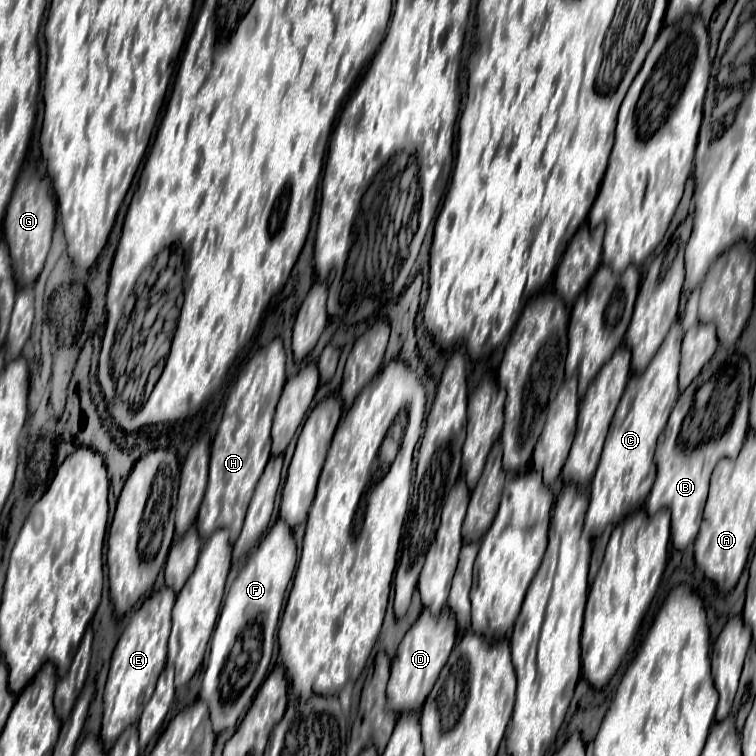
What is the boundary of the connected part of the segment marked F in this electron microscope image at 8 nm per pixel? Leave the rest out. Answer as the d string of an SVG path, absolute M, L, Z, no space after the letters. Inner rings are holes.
M277 521L271 531L261 539L261 543L257 545L257 549L249 555L249 559L245 561L239 577L233 583L233 591L227 593L223 609L221 609L221 617L217 621L215 633L211 637L211 657L205 669L205 677L203 677L203 685L201 685L201 693L199 697L209 705L211 717L213 717L213 727L215 733L221 733L227 727L233 727L243 719L243 715L249 711L261 683L265 681L267 673L269 673L269 663L271 663L271 655L273 655L273 637L275 637L275 629L277 629L277 621L281 615L281 607L283 607L283 599L285 599L285 591L289 587L289 581L293 577L295 571L295 563L297 563L297 547L295 547L295 539L293 533L289 529L289 525L285 521ZM257 617L263 617L263 625L265 627L265 645L263 645L263 657L259 661L259 667L251 679L251 683L247 685L247 689L235 699L225 699L219 693L219 679L221 679L221 671L225 667L225 661L229 659L229 653L237 641L237 637L241 635L243 629L247 629L251 623L255 623Z

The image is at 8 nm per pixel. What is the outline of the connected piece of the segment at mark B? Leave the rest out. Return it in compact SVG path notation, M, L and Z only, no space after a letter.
M709 363L687 388L687 391L683 395L680 395L669 416L655 452L656 479L644 503L646 512L650 516L655 515L659 509L663 508L671 511L671 541L675 549L687 549L689 545L693 545L693 541L695 541L695 537L699 533L701 519L703 519L703 507L705 507L705 501L707 501L711 473L713 473L715 465L721 459L725 459L725 457L733 457L735 459L735 455L739 455L739 451L741 451L741 447L745 443L747 431L749 431L749 389L741 387L741 391L739 391L739 403L737 403L733 421L731 421L729 429L723 433L723 437L713 439L709 443L703 443L703 445L699 445L693 451L677 447L677 443L679 443L679 431L681 431L681 423L683 423L682 419L685 419L685 413L687 413L689 405L694 404L697 390L707 381L705 375L703 375L707 367L709 367Z

